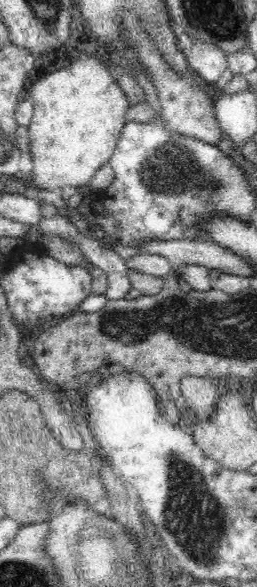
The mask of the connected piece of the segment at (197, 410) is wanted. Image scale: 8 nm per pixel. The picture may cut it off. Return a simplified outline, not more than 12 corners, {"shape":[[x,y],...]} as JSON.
{"shape":[[188,376],[180,389],[191,413],[214,415],[218,390],[213,379]]}

